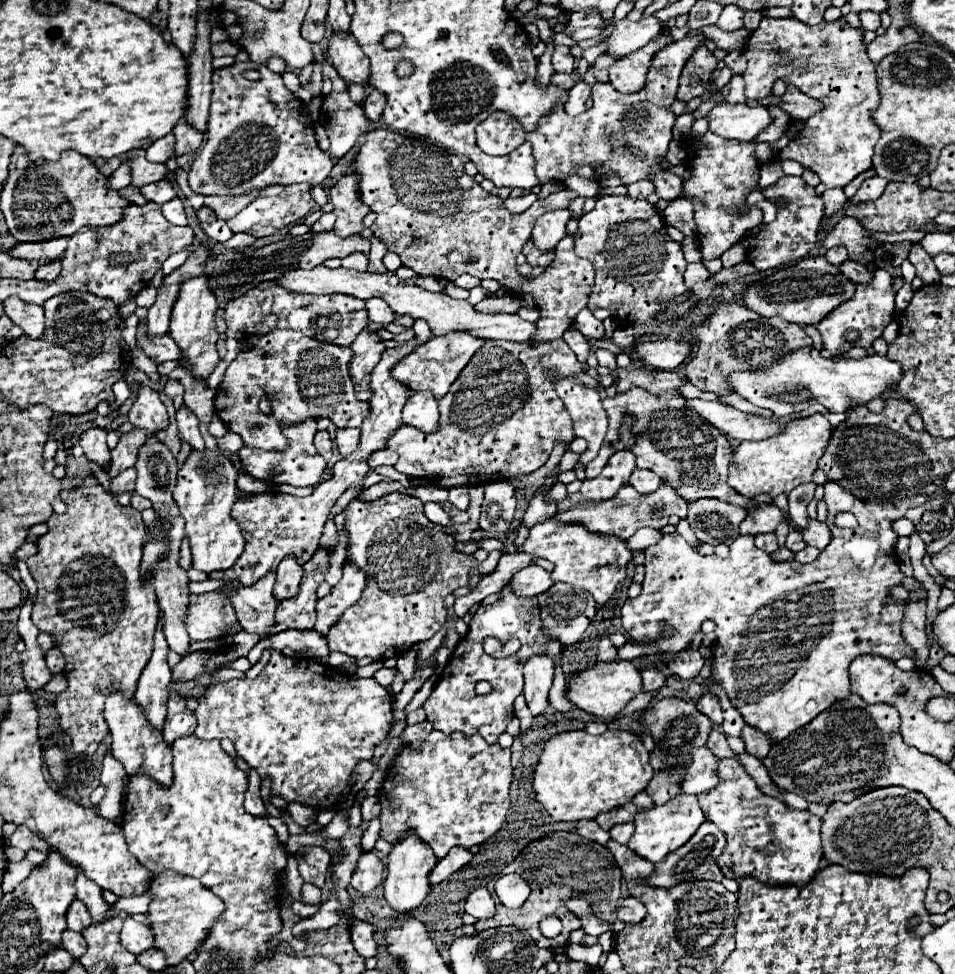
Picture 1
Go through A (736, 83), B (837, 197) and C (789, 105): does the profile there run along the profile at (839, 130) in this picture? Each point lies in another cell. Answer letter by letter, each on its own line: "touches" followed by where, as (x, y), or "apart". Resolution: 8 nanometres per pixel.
A: touches (744, 86)
B: touches (835, 186)
C: touches (809, 96)

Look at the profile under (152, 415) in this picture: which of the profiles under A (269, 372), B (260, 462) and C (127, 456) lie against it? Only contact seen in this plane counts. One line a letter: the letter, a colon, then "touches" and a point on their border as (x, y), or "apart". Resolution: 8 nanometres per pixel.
A: apart
B: apart
C: touches (142, 428)

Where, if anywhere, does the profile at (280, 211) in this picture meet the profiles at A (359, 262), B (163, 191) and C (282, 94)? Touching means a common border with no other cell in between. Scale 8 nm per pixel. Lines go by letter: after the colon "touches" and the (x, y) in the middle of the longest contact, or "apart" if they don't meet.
A: apart
B: apart
C: touches (299, 183)

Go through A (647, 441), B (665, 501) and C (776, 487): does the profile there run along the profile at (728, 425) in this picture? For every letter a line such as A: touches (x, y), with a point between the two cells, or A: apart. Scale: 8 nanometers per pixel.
A: touches (706, 420)
B: apart
C: touches (762, 438)

